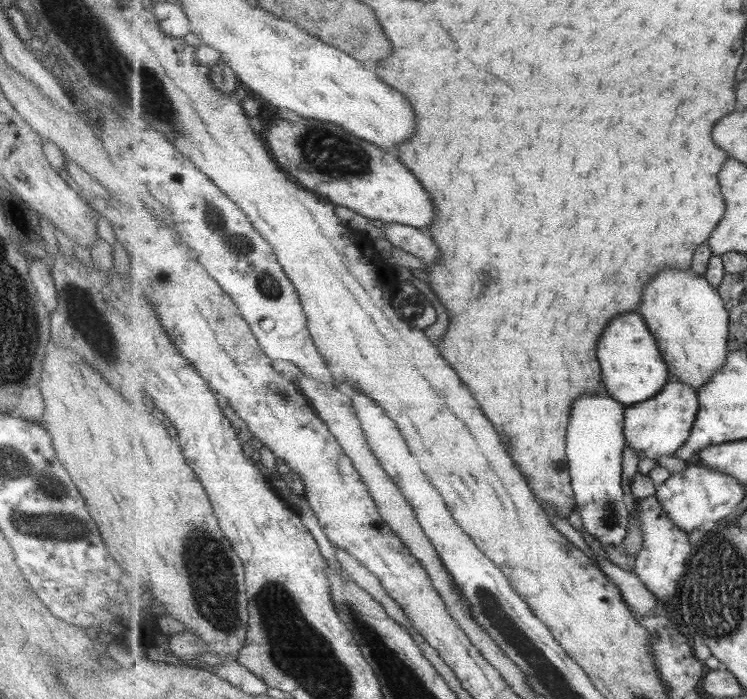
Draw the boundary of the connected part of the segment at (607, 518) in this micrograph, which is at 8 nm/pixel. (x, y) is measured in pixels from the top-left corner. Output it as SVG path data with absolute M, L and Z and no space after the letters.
M607 392L581 397L572 410L566 450L576 506L584 529L602 545L618 549L622 548L627 536L631 516L631 503L621 484L623 452L627 446L624 433L626 408Z

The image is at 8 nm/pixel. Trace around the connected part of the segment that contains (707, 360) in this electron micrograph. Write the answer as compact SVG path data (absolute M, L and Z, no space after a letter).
M664 269L648 284L641 302L643 304L639 305L638 310L643 314L655 338L658 339L659 348L663 358L666 359L670 374L697 391L702 390L727 364L728 354L731 351L730 314L718 289L705 276L699 276L692 270Z

